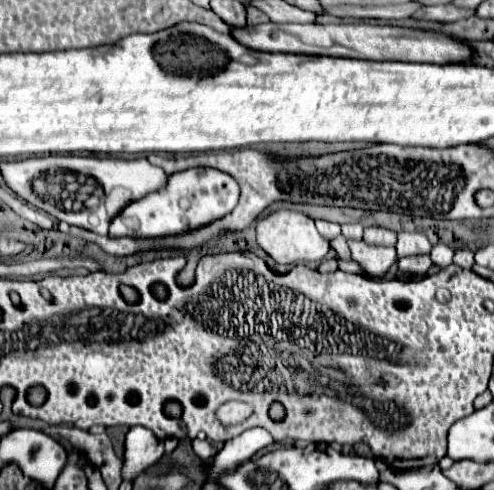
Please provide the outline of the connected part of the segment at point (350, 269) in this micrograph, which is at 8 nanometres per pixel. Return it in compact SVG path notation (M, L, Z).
M337 258L337 264L339 264L339 270L343 270L343 272L347 272L347 274L369 276L369 274L365 274L365 270L361 270L361 264L355 262L355 260L343 260L343 258Z

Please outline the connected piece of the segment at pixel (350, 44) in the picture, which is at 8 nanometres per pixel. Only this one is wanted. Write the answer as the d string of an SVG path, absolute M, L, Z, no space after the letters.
M259 24L233 28L231 36L249 46L249 50L279 52L279 54L309 54L309 56L333 56L333 58L357 58L357 60L399 60L399 62L429 62L429 64L457 64L471 58L471 48L457 38L425 32L413 28L395 26L371 26L371 24Z

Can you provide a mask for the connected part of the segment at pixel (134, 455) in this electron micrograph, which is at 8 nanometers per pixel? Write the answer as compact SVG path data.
M133 426L125 440L123 474L141 474L145 468L161 460L163 454L163 442L151 430L143 426Z

